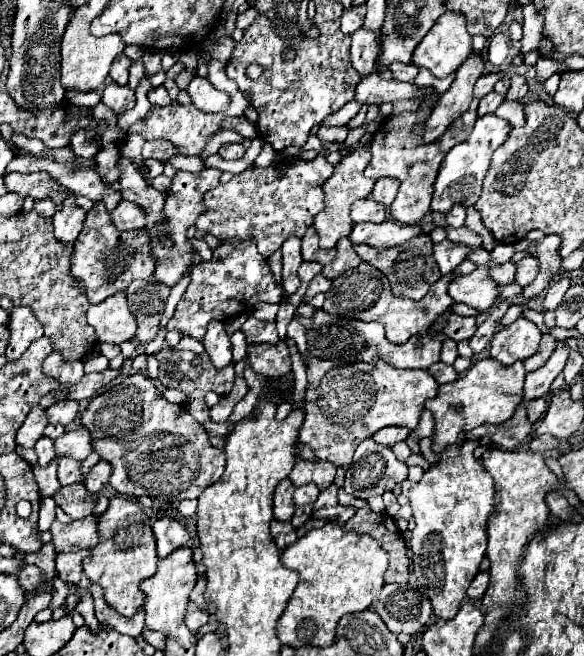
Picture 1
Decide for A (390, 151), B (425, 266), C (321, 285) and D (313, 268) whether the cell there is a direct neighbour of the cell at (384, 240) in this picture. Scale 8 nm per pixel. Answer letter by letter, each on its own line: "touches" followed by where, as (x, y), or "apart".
A: touches (403, 223)
B: touches (402, 244)
C: apart
D: apart

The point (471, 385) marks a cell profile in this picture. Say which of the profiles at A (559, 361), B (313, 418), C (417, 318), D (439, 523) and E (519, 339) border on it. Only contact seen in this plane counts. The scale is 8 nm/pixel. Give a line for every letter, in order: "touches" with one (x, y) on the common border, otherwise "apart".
A: touches (523, 386)
B: touches (432, 397)
C: apart
D: touches (449, 445)
E: touches (503, 363)

